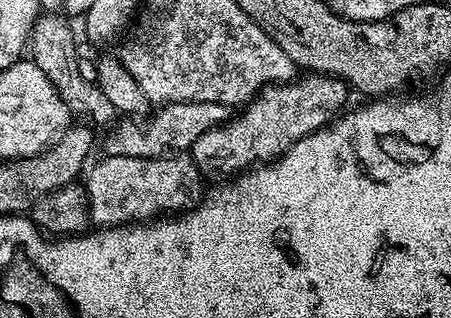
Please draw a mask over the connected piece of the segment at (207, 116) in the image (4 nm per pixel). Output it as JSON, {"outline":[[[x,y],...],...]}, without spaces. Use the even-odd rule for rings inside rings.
{"outline":[[[169,101],[161,104],[145,125],[136,119],[124,119],[113,124],[107,130],[108,138],[104,141],[103,152],[109,157],[126,155],[127,157],[163,157],[176,155],[184,149],[191,150],[192,145],[200,135],[206,135],[216,125],[229,120],[229,106],[218,103],[198,103],[197,101]],[[157,109],[160,109],[157,111]],[[152,119],[152,121],[150,121]],[[124,121],[124,122],[122,122]]]}

